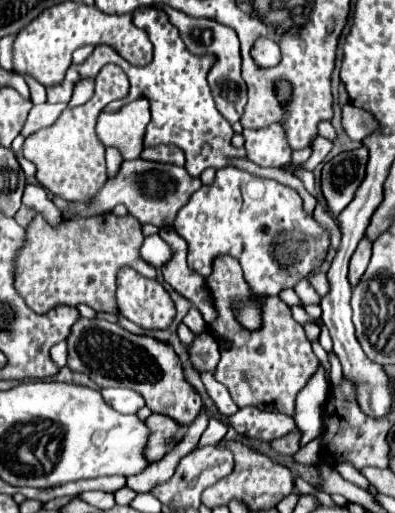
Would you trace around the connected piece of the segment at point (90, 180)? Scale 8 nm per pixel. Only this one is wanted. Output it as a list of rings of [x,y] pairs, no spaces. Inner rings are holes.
[[[106,64],[96,76],[96,92],[86,104],[74,108],[68,106],[52,126],[42,128],[40,132],[34,132],[32,136],[26,138],[22,154],[26,160],[36,164],[38,168],[36,180],[46,190],[62,196],[68,202],[82,202],[82,204],[92,202],[96,190],[100,190],[108,180],[106,160],[104,160],[106,146],[96,136],[96,120],[108,102],[124,98],[126,94],[128,94],[126,74],[118,68],[118,65]]]

